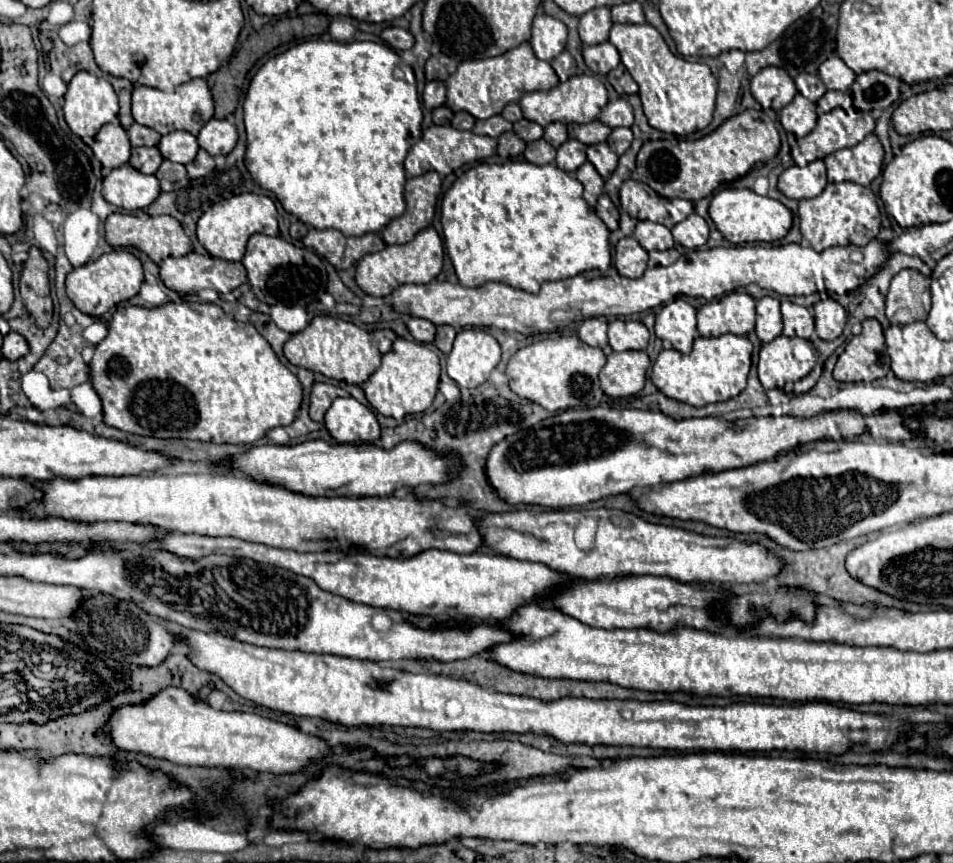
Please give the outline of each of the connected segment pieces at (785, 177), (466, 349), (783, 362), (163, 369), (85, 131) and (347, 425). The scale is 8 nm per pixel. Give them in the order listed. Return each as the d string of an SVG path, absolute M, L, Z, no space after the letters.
M823 160L811 162L803 168L789 166L787 170L783 170L779 178L779 190L793 200L815 198L823 192L825 186L827 186L827 174Z
M467 328L457 334L453 350L447 356L447 374L463 388L477 388L489 380L499 360L501 348L497 340L483 330Z
M779 336L773 342L763 344L759 354L759 380L765 390L783 388L787 382L797 382L811 372L815 366L815 356L801 362L793 354L793 340Z
M169 302L159 308L141 308L141 306L121 306L113 320L109 322L109 334L103 342L95 346L95 356L91 362L91 382L97 394L103 400L103 414L105 424L119 428L123 432L139 434L139 436L153 436L153 438L187 438L187 440L201 440L201 442L215 442L215 444L237 444L249 446L255 444L259 438L265 438L267 430L277 426L289 426L295 420L295 414L303 402L303 388L297 376L273 354L269 342L255 330L253 324L241 322L241 326L229 318L217 304L199 304L199 302Z
M77 72L73 76L73 80L69 82L63 112L65 112L65 120L67 120L69 128L77 136L81 136L81 138L83 136L95 136L103 124L109 124L109 122L113 122L117 118L117 112L119 112L117 94L115 94L113 86L107 80L97 78L97 76L89 74L89 72Z
M353 396L337 398L325 414L325 426L339 444L373 444L381 438L381 426L371 408Z

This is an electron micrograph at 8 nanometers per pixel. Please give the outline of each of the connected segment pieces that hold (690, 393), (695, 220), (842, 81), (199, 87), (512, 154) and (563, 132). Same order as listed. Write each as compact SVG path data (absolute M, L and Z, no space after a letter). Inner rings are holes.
M723 334L717 338L699 336L693 344L691 354L681 354L673 348L661 350L653 364L651 382L667 396L691 406L705 406L711 402L723 402L735 398L747 384L751 369L753 344L745 336Z
M691 214L687 220L673 226L673 238L685 248L701 248L709 238L709 226L699 214Z
M831 56L819 66L819 78L827 90L847 90L855 82L855 72L839 56Z
M193 78L171 92L163 92L149 86L135 86L133 90L133 118L137 124L149 126L159 134L169 134L175 130L185 130L191 134L199 134L199 130L213 118L213 98L203 78ZM199 112L199 124L197 124Z
M505 132L499 136L499 144L497 144L496 153L503 160L511 160L521 156L525 150L525 142L515 134L515 132Z
M553 122L545 128L545 136L543 136L553 148L559 148L565 140L567 140L567 126L561 122Z

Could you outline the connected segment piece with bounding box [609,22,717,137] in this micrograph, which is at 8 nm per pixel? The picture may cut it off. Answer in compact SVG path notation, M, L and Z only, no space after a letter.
M613 24L609 42L619 50L623 66L639 84L639 98L643 102L649 124L661 132L687 137L703 130L713 120L717 78L707 64L687 62L675 56L665 44L663 36L651 24Z

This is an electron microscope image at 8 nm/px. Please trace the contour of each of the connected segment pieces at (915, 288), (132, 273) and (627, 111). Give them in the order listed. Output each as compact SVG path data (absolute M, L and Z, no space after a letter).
M901 270L889 286L887 318L891 324L911 324L925 320L931 308L929 278L919 270Z
M113 250L109 254L103 254L95 262L87 262L73 272L67 274L67 296L71 302L89 316L103 316L113 306L133 298L143 282L143 266L137 256L133 256L127 250Z
M615 100L615 102L609 102L601 114L599 114L599 120L603 124L607 124L609 128L619 128L619 126L631 126L633 124L633 108L629 102L625 100Z

